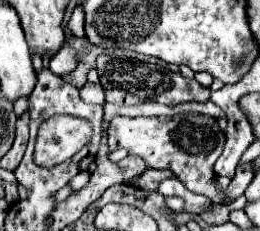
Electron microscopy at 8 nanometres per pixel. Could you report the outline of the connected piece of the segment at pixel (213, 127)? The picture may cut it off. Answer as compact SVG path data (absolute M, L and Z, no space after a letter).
M179 113L171 119L159 117L113 117L109 125L109 149L127 149L129 155L139 155L153 169L169 169L173 175L193 193L205 195L211 203L229 203L223 197L223 189L215 183L213 165L221 155L225 145L225 135L217 121L207 115Z

